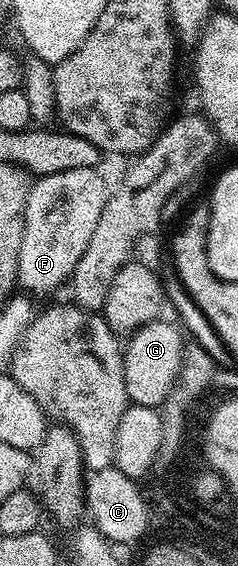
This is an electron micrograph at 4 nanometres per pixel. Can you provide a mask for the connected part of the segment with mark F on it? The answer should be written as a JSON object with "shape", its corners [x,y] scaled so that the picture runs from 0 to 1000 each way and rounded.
{"shape":[[[303,297],[303,304],[185,307],[130,320],[76,468],[76,505],[113,521],[210,519],[290,500],[454,348],[454,327],[412,306],[408,299]]]}

